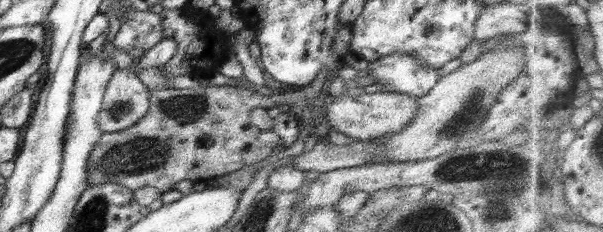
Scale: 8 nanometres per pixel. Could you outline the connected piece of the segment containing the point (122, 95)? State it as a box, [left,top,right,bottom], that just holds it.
[98,68,149,133]

